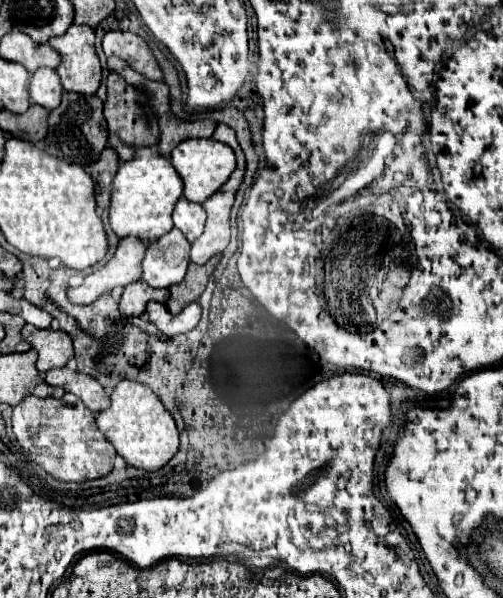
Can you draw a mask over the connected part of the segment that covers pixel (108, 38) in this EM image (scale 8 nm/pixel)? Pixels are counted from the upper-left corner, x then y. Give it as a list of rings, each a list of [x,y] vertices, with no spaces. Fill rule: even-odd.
[[[109,31],[103,37],[103,51],[107,57],[115,55],[123,61],[129,61],[131,69],[135,69],[137,73],[141,73],[143,77],[151,79],[151,81],[161,81],[163,73],[157,67],[157,61],[153,57],[153,53],[149,51],[147,43],[129,31]]]

